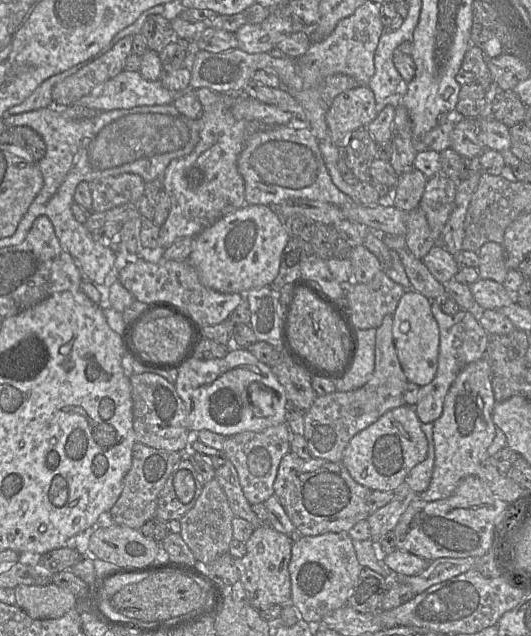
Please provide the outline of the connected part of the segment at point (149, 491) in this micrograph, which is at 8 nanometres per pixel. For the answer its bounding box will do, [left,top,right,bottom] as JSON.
[109,442,180,529]

